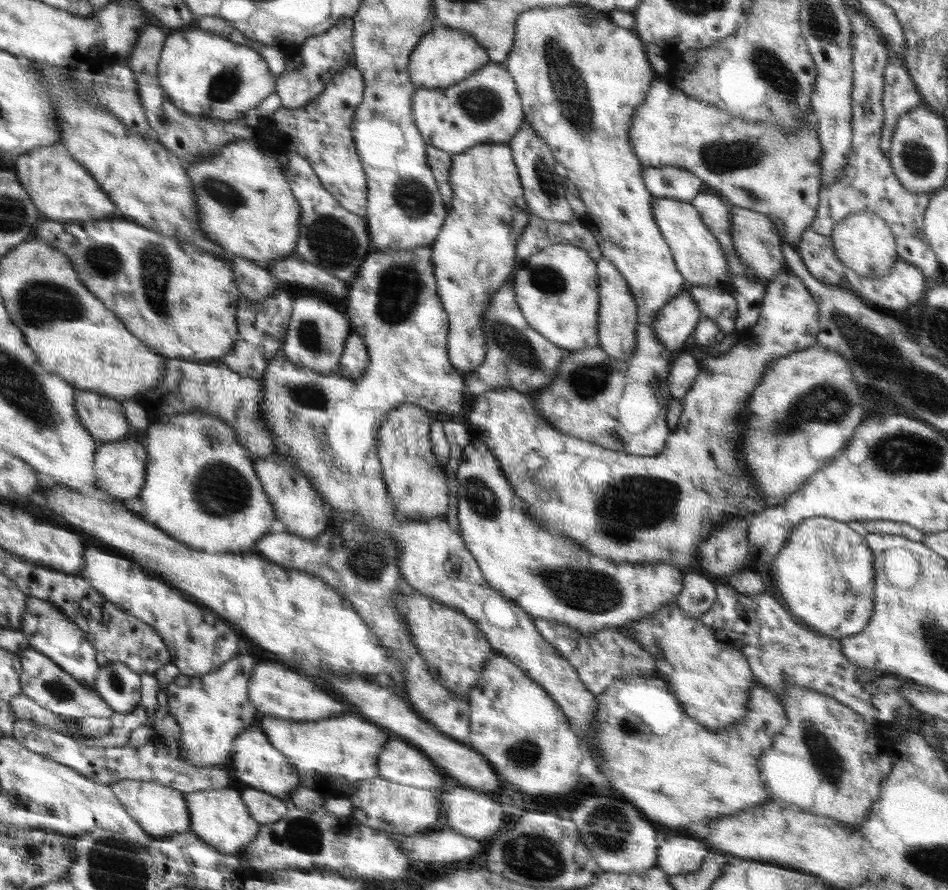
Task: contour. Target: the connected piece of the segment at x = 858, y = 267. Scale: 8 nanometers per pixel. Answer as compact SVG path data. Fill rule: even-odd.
M854 212L854 214L848 214L846 218L834 225L834 230L829 236L832 238L832 246L834 246L836 258L838 258L844 266L850 268L850 270L854 270L854 272L860 274L860 276L866 276L866 278L886 276L899 259L896 250L896 240L894 240L892 230L888 228L888 224L886 224L884 218L880 218L880 216L872 214L872 212Z

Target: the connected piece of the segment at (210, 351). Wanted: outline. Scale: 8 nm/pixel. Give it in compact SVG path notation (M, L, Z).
M119 215L96 222L56 222L44 218L36 224L32 238L48 241L66 252L86 288L117 314L133 336L165 358L213 362L232 354L238 341L237 307L241 297L234 282L234 268L226 260L202 252L192 242L162 236Z

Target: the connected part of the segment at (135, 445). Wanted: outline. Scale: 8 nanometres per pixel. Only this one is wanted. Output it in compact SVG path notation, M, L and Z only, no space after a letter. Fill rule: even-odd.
M134 436L124 439L124 442L106 443L94 454L94 481L100 487L100 493L118 497L118 500L137 498L146 483L146 466L149 464L149 453L144 444Z

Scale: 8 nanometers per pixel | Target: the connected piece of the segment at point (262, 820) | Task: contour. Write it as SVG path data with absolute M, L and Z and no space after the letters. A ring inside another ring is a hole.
M249 787L242 792L243 802L248 808L250 817L261 826L274 823L287 814L288 806L277 797L271 796L262 790Z

